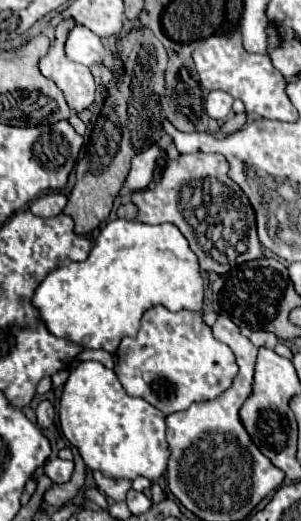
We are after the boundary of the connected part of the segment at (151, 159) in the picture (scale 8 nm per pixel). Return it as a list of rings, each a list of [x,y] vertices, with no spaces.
[[[152,146],[146,152],[140,152],[140,154],[136,154],[132,158],[132,168],[130,168],[128,178],[122,184],[120,195],[130,196],[130,194],[134,194],[138,190],[148,188],[148,184],[152,182],[156,158],[158,158],[158,146]]]

